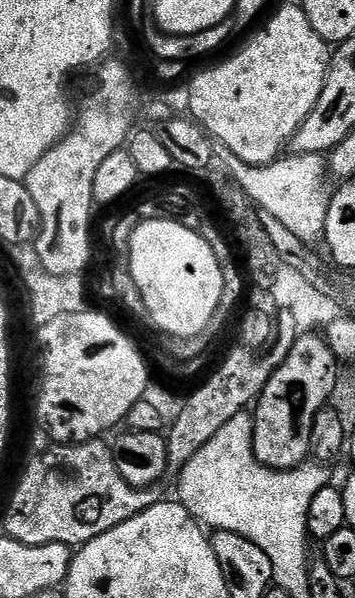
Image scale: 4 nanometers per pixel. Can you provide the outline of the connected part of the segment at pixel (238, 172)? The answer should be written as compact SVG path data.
M217 144L215 156L219 164L221 160L220 167L233 177L233 181L253 200L261 212L279 218L279 222L283 222L283 226L292 230L304 244L316 245L316 240L320 241L324 237L330 197L330 193L325 192L327 160L324 155L289 154L274 160L272 164L248 164L231 154L227 146Z

